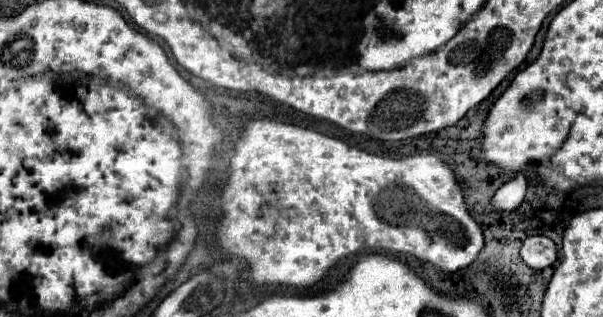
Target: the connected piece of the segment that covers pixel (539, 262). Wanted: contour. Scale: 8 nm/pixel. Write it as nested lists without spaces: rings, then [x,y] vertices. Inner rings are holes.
[[[529,236],[521,246],[521,258],[529,268],[543,270],[555,264],[557,246],[547,236]]]

